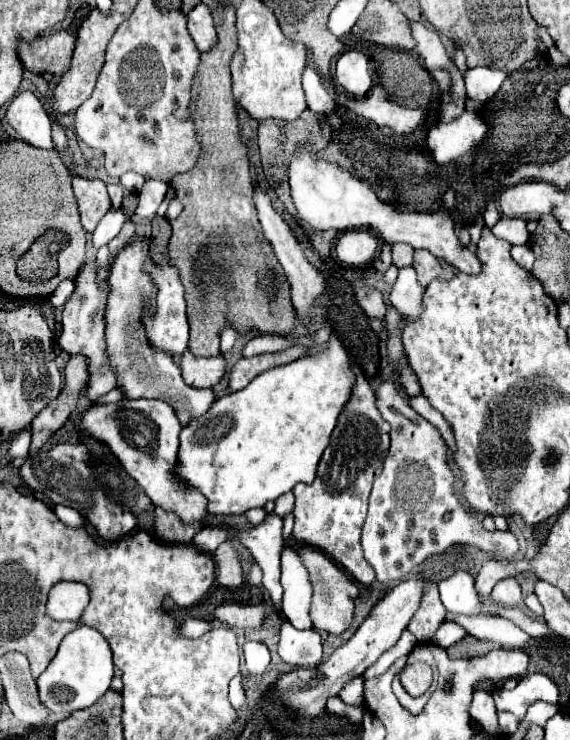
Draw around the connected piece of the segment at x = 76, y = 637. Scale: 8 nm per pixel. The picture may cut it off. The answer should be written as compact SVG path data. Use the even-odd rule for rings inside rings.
M80 626L74 632L70 632L48 668L38 676L38 694L40 702L54 714L72 714L76 710L92 706L108 688L110 680L114 676L114 666L112 666L112 652L106 642L106 638L88 626Z

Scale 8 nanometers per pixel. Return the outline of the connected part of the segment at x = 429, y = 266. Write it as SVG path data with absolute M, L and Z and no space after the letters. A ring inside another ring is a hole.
M416 250L414 252L414 270L418 274L420 286L428 286L434 278L438 278L442 274L442 264L428 250Z

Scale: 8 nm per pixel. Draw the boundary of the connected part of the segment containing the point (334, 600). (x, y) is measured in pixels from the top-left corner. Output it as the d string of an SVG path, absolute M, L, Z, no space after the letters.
M298 544L294 550L310 574L310 584L314 590L312 606L310 606L310 618L312 618L314 628L326 630L332 634L342 634L352 624L352 616L354 616L352 600L356 600L360 594L358 586L352 582L352 578L348 574L344 574L344 570L334 560L330 560L320 550L314 550L312 546L302 546L302 544Z

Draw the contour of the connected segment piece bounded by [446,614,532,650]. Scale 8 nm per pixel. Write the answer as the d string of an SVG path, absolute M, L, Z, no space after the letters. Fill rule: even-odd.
M448 614L446 620L452 620L452 622L458 622L460 626L464 626L470 636L490 640L490 642L506 646L506 648L524 650L532 642L532 638L524 630L520 630L516 624L512 624L506 618L484 618L484 616L470 618L470 616L462 616L462 614L460 616Z

